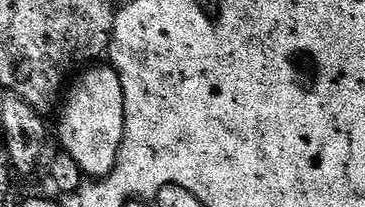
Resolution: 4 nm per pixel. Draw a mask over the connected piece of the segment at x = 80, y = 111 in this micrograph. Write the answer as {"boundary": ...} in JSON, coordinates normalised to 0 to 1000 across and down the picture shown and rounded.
{"boundary":[[[299,304],[258,309],[225,353],[233,357],[222,377],[214,367],[175,454],[151,657],[173,739],[208,787],[236,860],[274,865],[315,807],[326,710],[337,691],[345,411],[318,329]]]}

